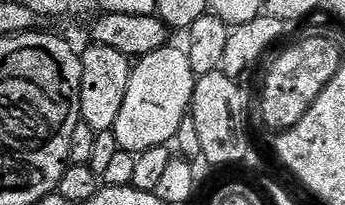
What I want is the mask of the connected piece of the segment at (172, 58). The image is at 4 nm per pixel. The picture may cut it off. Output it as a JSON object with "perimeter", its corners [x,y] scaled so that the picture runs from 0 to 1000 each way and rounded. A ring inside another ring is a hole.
{"perimeter":[[[504,224],[452,239],[452,259],[409,273],[386,312],[371,459],[359,468],[359,517],[348,527],[348,571],[336,571],[328,629],[345,722],[357,737],[397,746],[484,712],[513,663],[522,590],[548,566],[568,371],[536,244],[525,224]]]}

